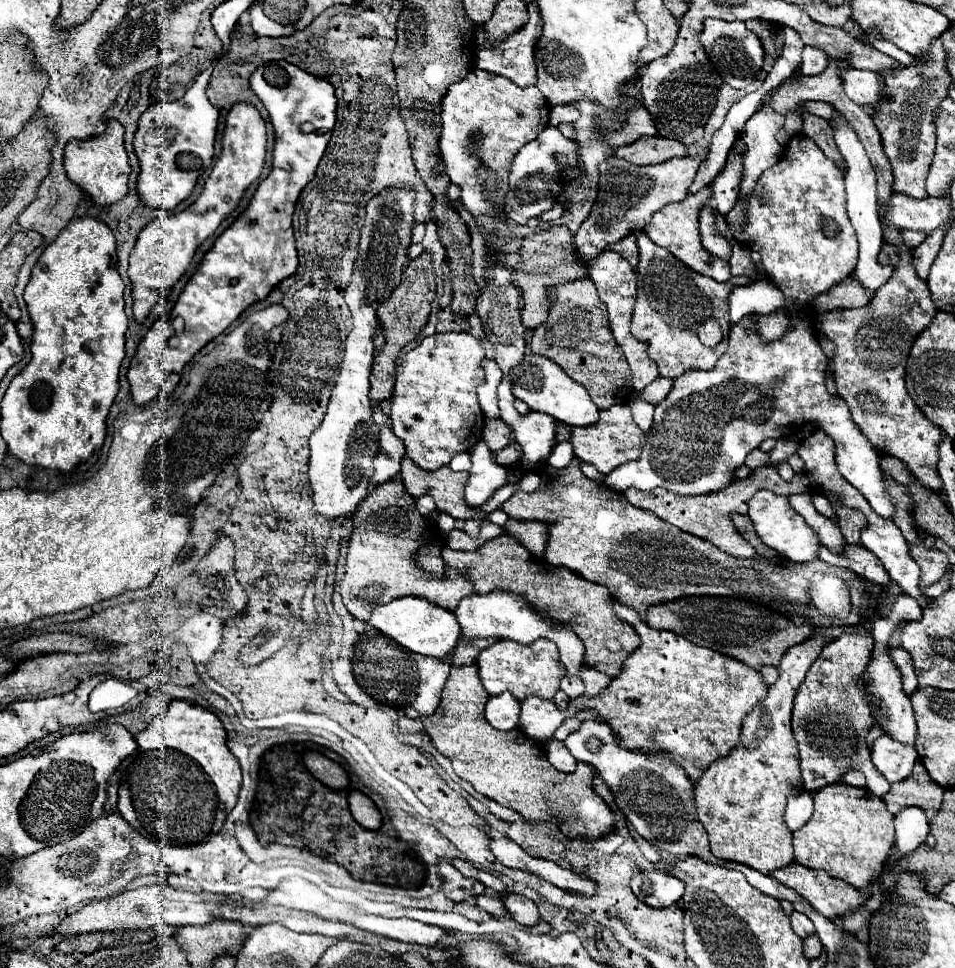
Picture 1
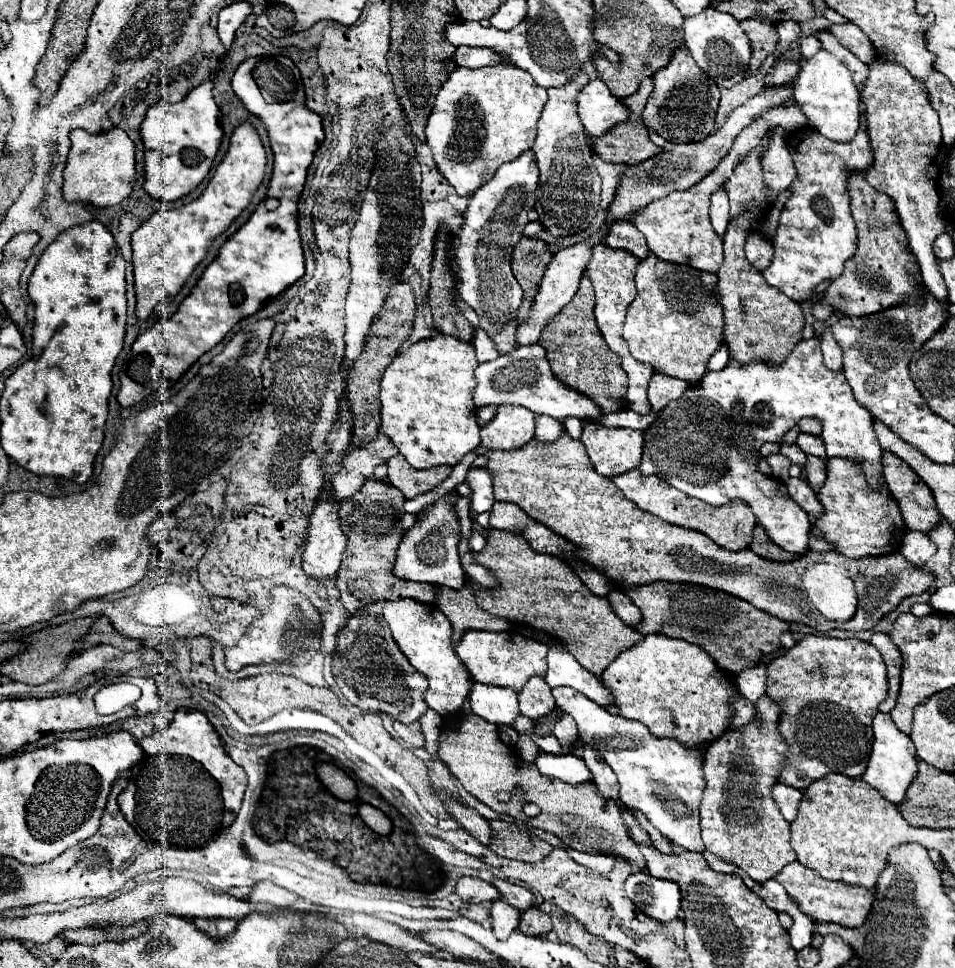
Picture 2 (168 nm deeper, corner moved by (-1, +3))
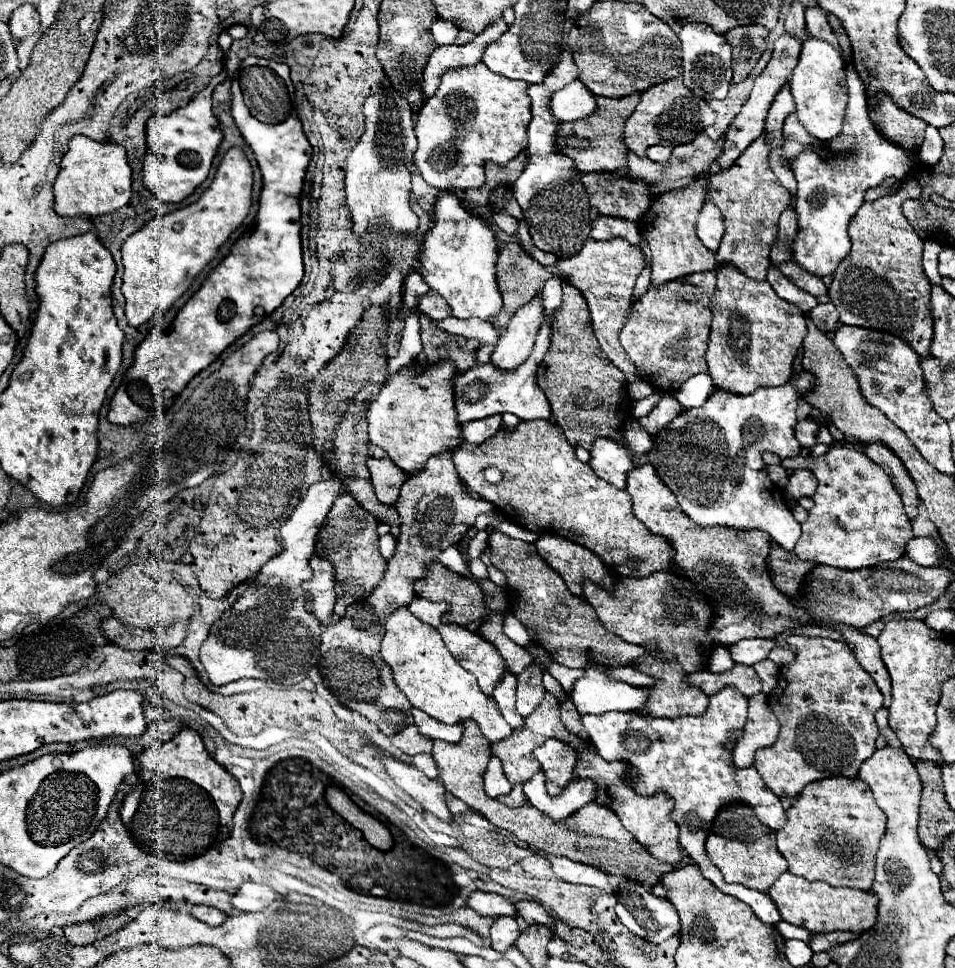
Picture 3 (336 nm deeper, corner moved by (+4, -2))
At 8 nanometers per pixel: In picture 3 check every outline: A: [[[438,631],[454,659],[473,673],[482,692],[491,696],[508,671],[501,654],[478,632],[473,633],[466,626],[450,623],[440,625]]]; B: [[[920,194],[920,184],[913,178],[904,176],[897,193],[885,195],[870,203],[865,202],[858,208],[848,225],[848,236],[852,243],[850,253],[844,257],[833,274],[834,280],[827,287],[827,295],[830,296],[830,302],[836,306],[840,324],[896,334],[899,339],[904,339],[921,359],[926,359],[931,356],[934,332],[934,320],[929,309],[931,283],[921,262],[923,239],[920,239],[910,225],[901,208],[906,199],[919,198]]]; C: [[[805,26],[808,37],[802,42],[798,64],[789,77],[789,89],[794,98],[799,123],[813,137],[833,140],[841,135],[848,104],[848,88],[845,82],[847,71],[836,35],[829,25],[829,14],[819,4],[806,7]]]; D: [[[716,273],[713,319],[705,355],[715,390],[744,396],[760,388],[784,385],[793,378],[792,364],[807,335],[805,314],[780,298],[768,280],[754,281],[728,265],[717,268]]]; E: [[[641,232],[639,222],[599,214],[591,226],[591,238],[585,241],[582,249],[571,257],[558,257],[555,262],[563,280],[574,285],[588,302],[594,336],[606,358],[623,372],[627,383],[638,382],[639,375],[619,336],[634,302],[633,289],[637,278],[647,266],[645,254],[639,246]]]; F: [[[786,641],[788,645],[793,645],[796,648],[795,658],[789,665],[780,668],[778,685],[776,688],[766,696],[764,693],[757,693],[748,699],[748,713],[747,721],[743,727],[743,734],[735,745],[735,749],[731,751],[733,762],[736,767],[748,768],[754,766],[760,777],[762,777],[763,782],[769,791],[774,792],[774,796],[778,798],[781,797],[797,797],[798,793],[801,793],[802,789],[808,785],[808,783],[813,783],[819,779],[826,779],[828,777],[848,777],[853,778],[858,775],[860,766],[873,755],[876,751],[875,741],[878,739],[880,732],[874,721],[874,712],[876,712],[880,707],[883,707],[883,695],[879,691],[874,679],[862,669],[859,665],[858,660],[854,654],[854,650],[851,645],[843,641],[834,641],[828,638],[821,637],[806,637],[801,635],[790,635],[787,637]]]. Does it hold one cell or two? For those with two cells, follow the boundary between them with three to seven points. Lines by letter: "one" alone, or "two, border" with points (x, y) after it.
A: one
B: one
C: two, border (808, 34), (822, 38), (840, 52)
D: one
E: two, border (591, 238), (601, 240), (621, 237), (638, 246)
F: two, border (767, 696), (769, 707), (779, 723), (779, 731), (773, 743), (753, 753), (753, 765)

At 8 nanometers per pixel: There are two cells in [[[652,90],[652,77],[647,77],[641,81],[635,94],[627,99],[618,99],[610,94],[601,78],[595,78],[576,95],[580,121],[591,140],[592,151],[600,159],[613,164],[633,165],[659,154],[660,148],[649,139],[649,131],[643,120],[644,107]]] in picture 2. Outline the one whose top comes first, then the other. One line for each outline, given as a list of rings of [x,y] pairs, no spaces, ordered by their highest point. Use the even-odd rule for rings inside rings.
[[[652,77],[643,79],[635,94],[628,96],[627,99],[622,99],[623,104],[626,104],[629,110],[631,110],[631,115],[629,115],[627,122],[612,127],[612,130],[607,131],[607,134],[601,136],[601,138],[591,140],[592,151],[597,153],[600,159],[613,164],[633,165],[640,164],[640,162],[644,162],[644,160],[659,154],[660,148],[659,146],[655,146],[649,139],[649,131],[644,126],[643,120],[644,107],[652,90]]]
[[[601,78],[591,80],[576,95],[576,105],[585,133],[590,138],[601,138],[612,127],[627,122],[631,110],[622,99],[610,94]]]

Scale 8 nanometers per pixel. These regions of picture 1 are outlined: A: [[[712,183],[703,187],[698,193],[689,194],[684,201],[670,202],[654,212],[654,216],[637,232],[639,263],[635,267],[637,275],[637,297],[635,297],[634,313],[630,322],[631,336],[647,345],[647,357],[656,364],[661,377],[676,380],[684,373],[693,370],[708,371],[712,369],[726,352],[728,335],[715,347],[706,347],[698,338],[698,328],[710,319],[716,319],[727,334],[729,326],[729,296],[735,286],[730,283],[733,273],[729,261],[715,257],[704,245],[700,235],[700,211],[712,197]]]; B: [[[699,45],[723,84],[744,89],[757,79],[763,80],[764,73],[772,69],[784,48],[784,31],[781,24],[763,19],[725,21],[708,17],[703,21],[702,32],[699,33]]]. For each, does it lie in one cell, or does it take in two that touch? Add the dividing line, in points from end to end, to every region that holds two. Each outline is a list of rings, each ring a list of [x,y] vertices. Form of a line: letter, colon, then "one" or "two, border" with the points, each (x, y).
A: two, border (642, 232), (659, 246), (667, 248), (696, 272), (711, 276), (720, 282), (729, 280)
B: two, border (745, 21), (745, 26), (759, 40), (763, 48), (761, 69), (764, 72)

